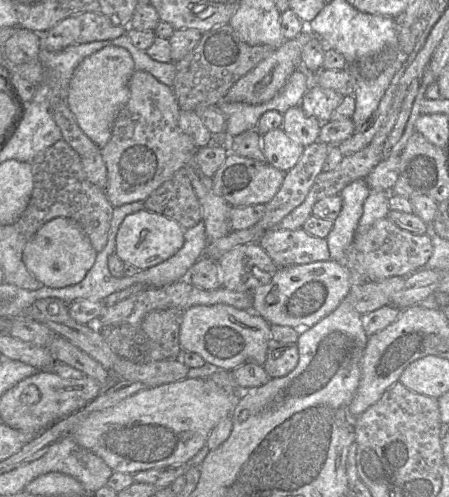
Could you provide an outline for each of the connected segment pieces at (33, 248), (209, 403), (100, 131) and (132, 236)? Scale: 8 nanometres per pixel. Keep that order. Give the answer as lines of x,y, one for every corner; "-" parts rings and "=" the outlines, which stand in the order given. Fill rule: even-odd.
56,217
45,223
24,247
22,258
27,270
49,288
64,288
80,283
96,261
97,252
74,220
=
209,377
189,378
147,387
125,398
115,406
91,413
72,433
76,442
101,457
114,471
128,474
169,466
186,464
206,445
206,440
217,423
231,415
240,399
239,393
229,393
=
107,46
86,57
70,80
68,107
84,134
100,149
110,140
116,117
129,100
129,80
135,70
133,58
125,48
=
146,209
129,214
121,223
116,236
116,255
124,262
145,270
179,251
184,244
184,228
176,221

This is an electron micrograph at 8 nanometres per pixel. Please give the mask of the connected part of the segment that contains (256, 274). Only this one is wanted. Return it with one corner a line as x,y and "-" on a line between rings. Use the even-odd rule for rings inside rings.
258,242
237,246
217,262
222,273
222,287
238,292
252,292
269,283
279,268

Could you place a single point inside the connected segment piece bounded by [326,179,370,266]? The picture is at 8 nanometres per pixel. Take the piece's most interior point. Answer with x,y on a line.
341,236

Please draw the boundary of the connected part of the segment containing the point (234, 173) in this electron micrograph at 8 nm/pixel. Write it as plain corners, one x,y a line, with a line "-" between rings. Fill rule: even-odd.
230,152
224,163
214,174
213,188
232,207
256,204
267,204
280,189
285,172
276,169
269,163
239,156

